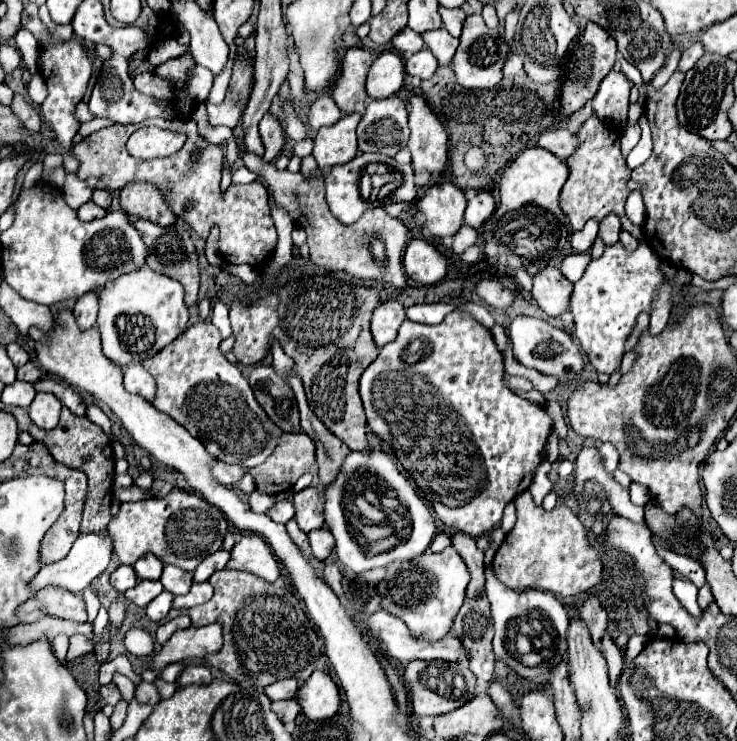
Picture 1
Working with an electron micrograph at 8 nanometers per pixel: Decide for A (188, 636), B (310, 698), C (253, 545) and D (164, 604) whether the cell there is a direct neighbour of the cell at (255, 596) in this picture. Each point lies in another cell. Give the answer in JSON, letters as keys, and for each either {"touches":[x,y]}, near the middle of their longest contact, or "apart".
{"A":{"touches":[222,635]},"B":{"touches":[308,677]},"C":{"touches":[252,573]},"D":{"touches":[165,616]}}

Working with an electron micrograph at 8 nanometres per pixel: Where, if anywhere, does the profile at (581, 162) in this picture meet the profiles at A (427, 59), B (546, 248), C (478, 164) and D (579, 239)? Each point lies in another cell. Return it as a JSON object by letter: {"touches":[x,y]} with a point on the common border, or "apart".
{"A":"apart","B":{"touches":[560,193]},"C":"apart","D":{"touches":[585,223]}}

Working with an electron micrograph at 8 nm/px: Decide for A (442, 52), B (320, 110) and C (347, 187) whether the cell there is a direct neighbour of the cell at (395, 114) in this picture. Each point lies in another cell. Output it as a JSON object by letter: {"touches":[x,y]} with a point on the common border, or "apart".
{"A":"apart","B":"apart","C":{"touches":[369,152]}}

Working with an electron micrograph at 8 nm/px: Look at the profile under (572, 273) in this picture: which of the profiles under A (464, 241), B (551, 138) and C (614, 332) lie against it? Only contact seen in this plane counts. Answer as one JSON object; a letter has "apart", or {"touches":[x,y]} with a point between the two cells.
{"A":"apart","B":"apart","C":{"touches":[583,272]}}

